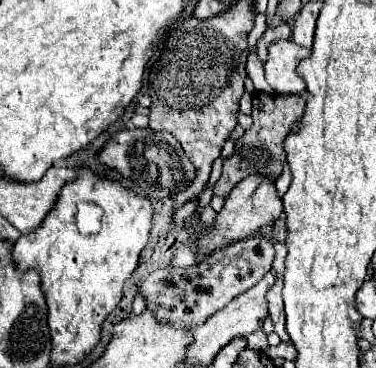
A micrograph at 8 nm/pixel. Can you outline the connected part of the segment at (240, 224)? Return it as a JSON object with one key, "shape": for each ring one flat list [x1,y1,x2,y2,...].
{"shape":[[261,173,249,175,237,187,233,187,229,197,225,199,223,209,217,213,217,223,209,231,199,233,197,249,201,255,211,255,215,249,255,235,263,225,275,225,283,213,283,199,275,187,275,179,271,175]]}

